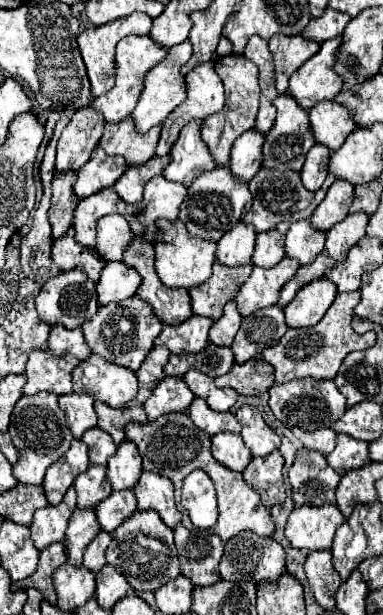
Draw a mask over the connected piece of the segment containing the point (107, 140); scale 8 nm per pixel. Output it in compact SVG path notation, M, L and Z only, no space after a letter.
M132 116L122 122L106 122L104 134L100 138L100 146L108 154L124 156L128 164L144 164L156 152L156 144L160 138L162 124L150 128L146 134L136 130Z

